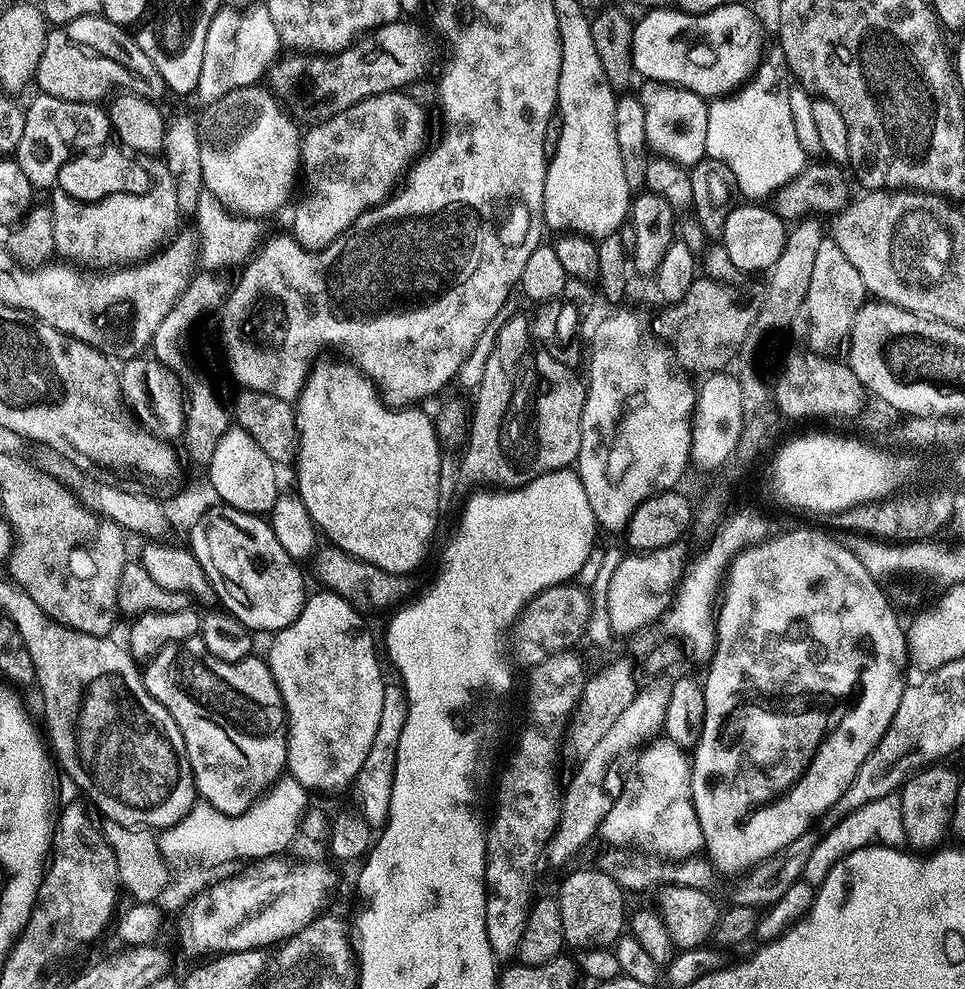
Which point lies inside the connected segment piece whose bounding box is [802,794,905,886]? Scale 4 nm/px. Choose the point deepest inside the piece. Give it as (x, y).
(879, 823)

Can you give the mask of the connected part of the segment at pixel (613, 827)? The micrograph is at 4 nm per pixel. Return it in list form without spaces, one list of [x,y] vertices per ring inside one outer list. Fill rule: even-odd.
[[[656,738],[635,760],[632,772],[630,768],[624,777],[622,794],[618,794],[614,806],[610,806],[610,814],[600,823],[599,835],[604,836],[607,845],[617,848],[628,848],[636,843],[637,849],[645,848],[640,850],[653,852],[664,862],[695,857],[699,853],[696,851],[704,848],[704,839],[694,810],[689,753],[667,738]]]

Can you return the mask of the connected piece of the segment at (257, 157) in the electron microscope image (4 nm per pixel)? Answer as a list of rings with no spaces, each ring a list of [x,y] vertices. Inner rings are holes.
[[[250,84],[228,91],[205,106],[198,118],[199,154],[205,191],[214,194],[228,211],[236,215],[265,218],[285,203],[298,180],[302,132],[293,115],[281,104],[275,93],[264,84]]]

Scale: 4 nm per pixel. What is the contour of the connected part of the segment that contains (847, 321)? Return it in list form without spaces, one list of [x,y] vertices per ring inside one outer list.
[[[830,238],[818,245],[814,257],[814,270],[810,274],[810,290],[806,290],[806,298],[798,313],[798,328],[804,335],[803,347],[809,352],[817,352],[820,356],[835,357],[836,352],[845,347],[852,339],[852,327],[858,310],[866,303],[868,291],[850,263],[850,258],[838,250],[838,246]]]

